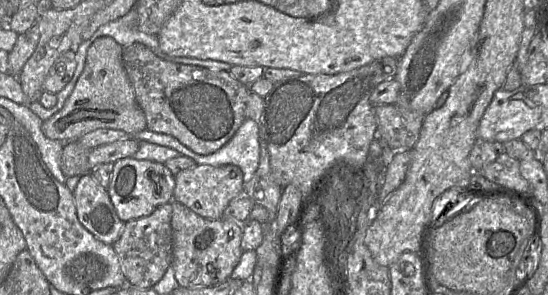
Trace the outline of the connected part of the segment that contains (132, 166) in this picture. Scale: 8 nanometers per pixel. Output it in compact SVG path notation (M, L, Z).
M122 158L113 164L112 176L107 187L111 202L123 222L150 215L157 207L173 200L175 175L164 163Z

